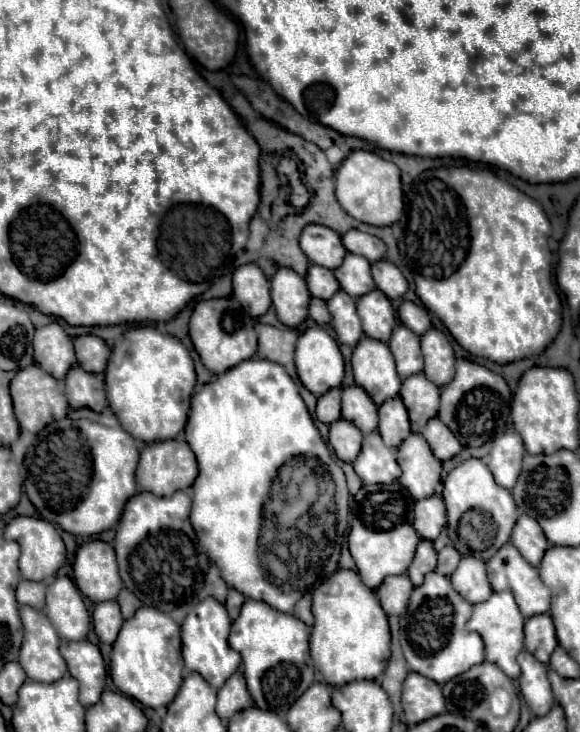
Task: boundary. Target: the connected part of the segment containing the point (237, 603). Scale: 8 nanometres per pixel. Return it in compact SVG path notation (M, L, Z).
M230 589L230 593L228 593L228 601L226 601L226 609L228 609L230 619L236 619L236 617L238 617L242 603L244 603L244 595L238 593L236 589Z

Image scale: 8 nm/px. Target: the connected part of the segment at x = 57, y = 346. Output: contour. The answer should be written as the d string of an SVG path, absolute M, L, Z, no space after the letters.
M56 321L36 329L34 359L46 373L50 373L58 381L62 381L68 369L76 365L72 339Z

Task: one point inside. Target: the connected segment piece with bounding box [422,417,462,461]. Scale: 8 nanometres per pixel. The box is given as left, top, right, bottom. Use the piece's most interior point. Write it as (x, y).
(444, 445)

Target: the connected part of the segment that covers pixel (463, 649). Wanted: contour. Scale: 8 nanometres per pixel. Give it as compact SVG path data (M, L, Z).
M436 571L428 573L424 583L414 589L410 597L410 609L400 617L400 645L408 663L408 669L422 673L438 685L466 673L466 669L484 661L484 643L478 633L466 629L472 605L458 597L450 579Z

